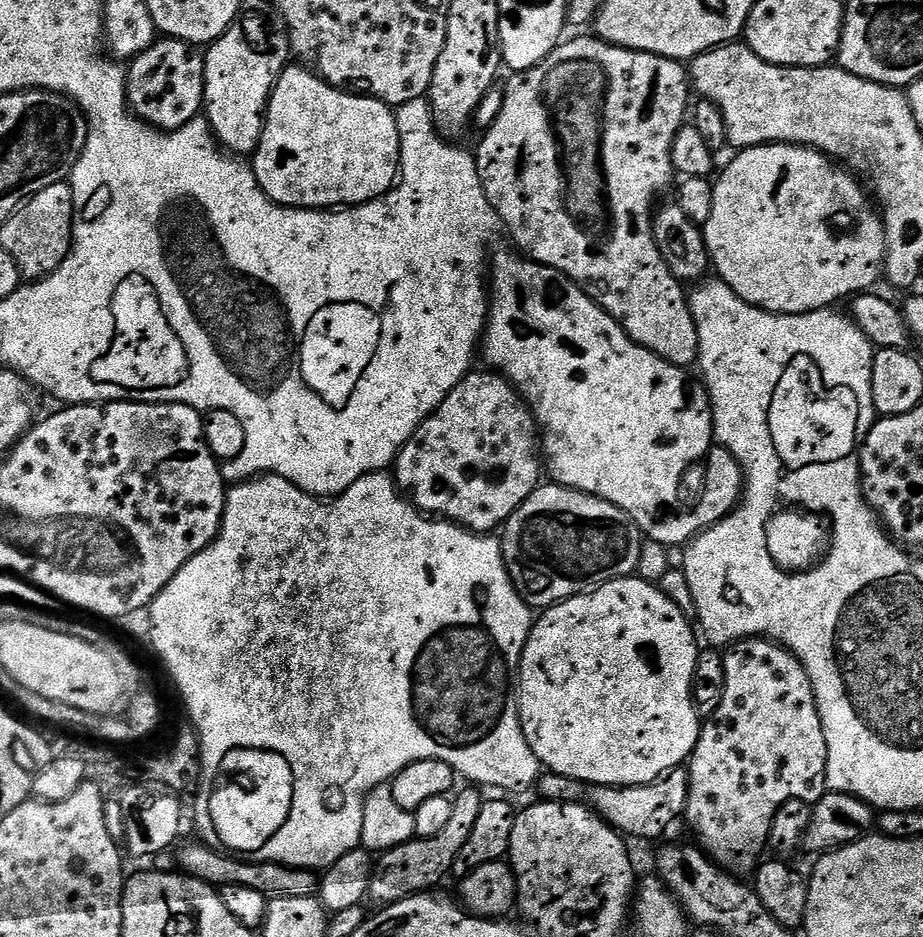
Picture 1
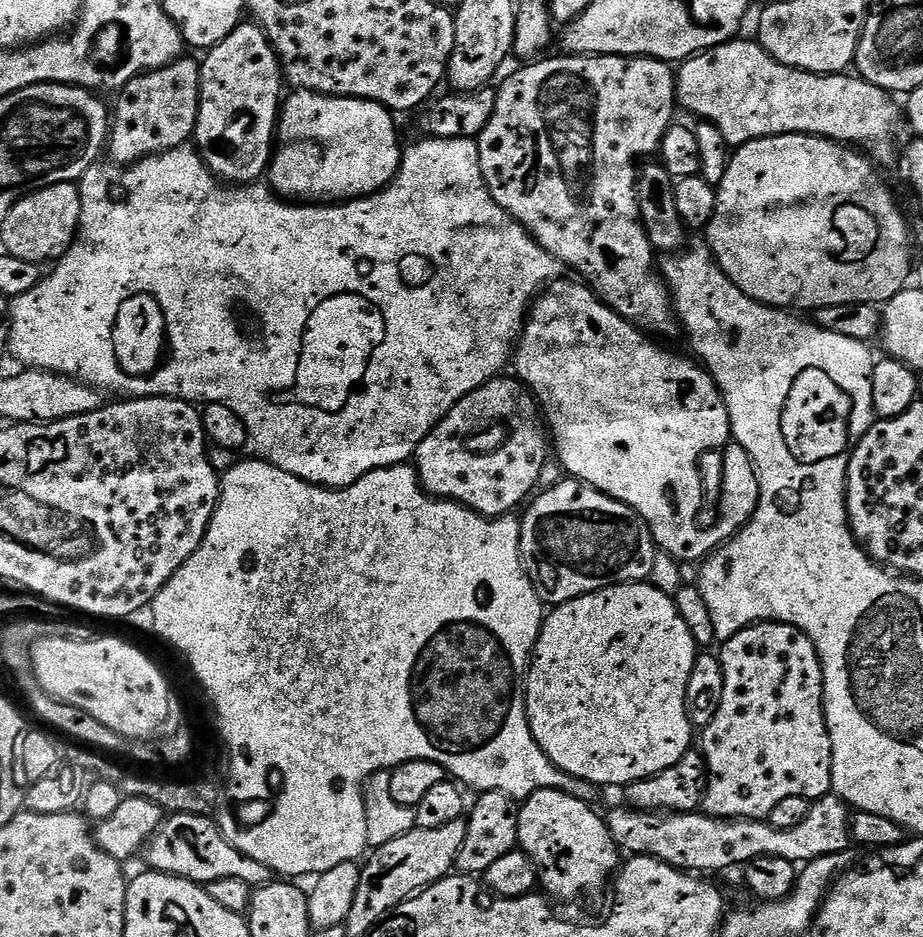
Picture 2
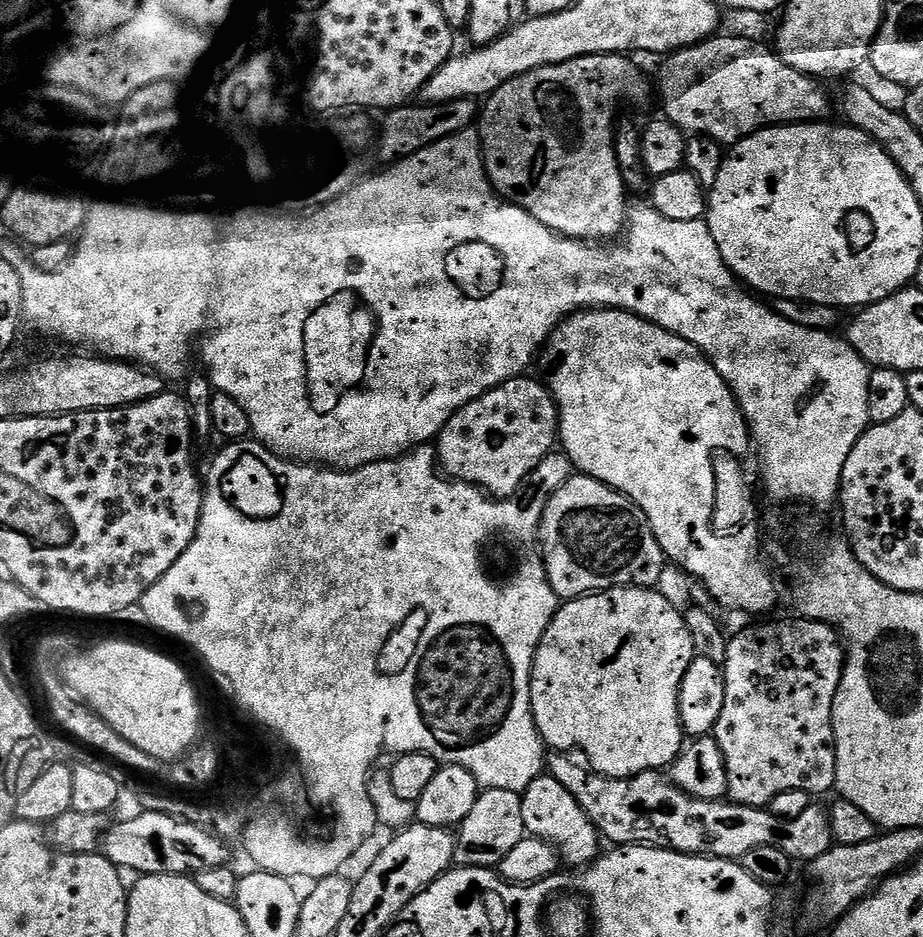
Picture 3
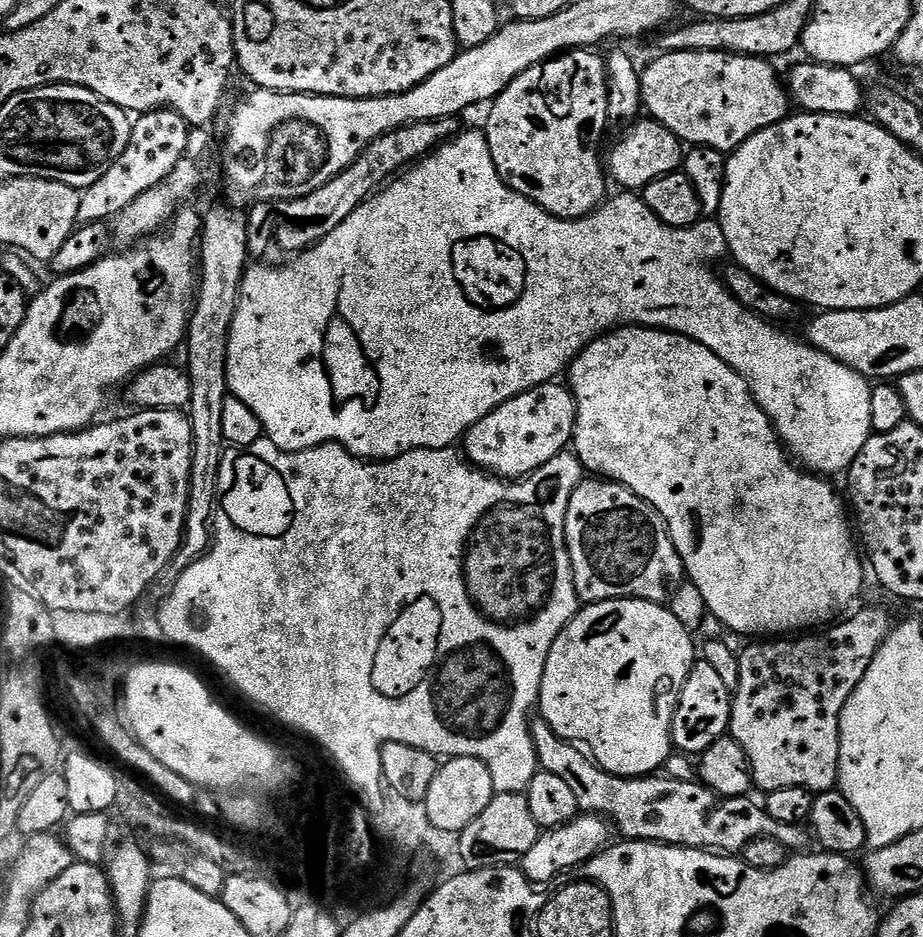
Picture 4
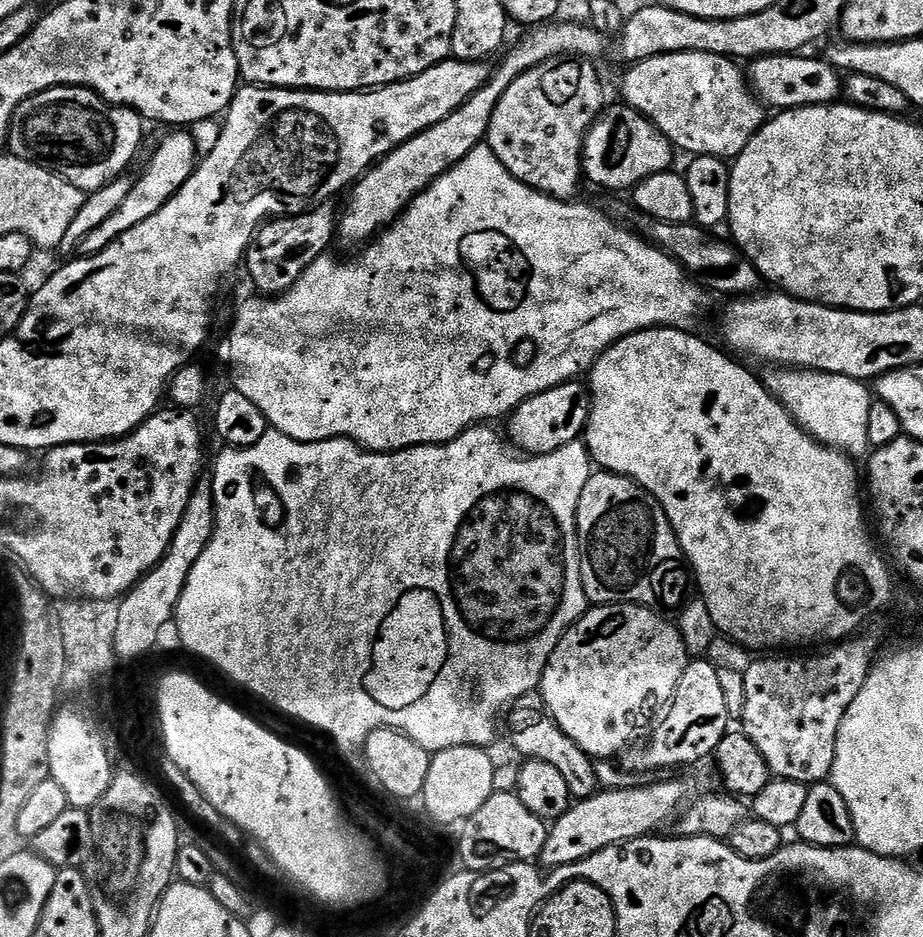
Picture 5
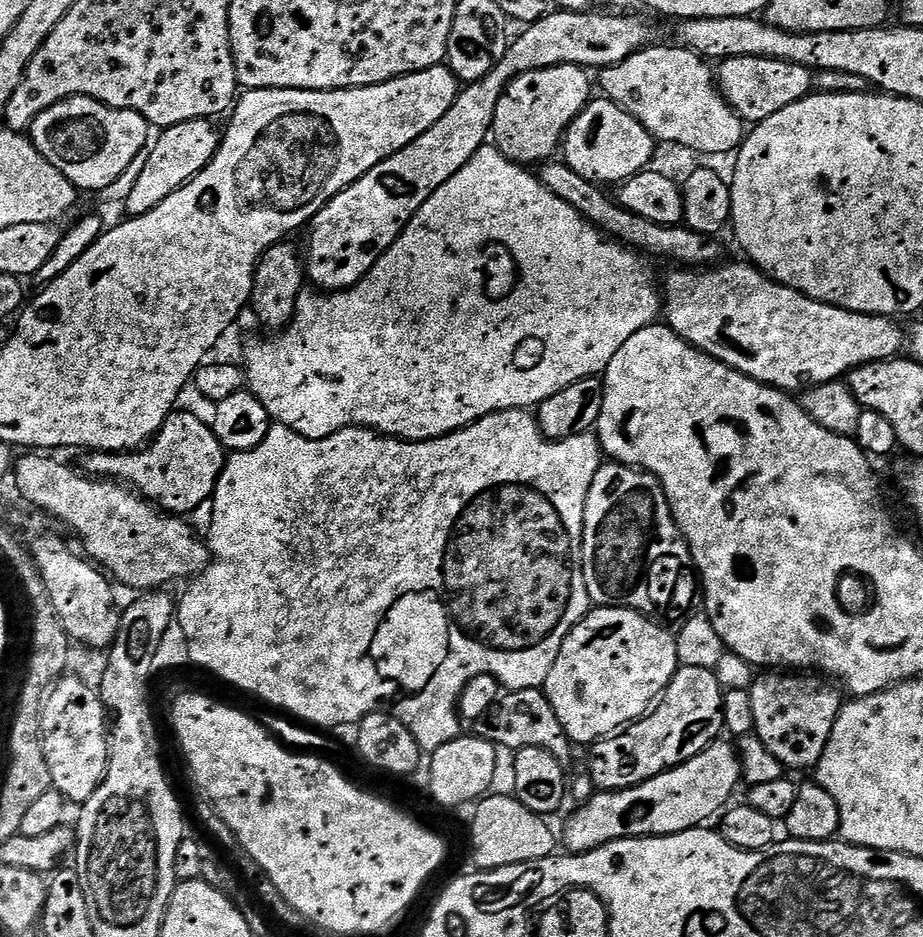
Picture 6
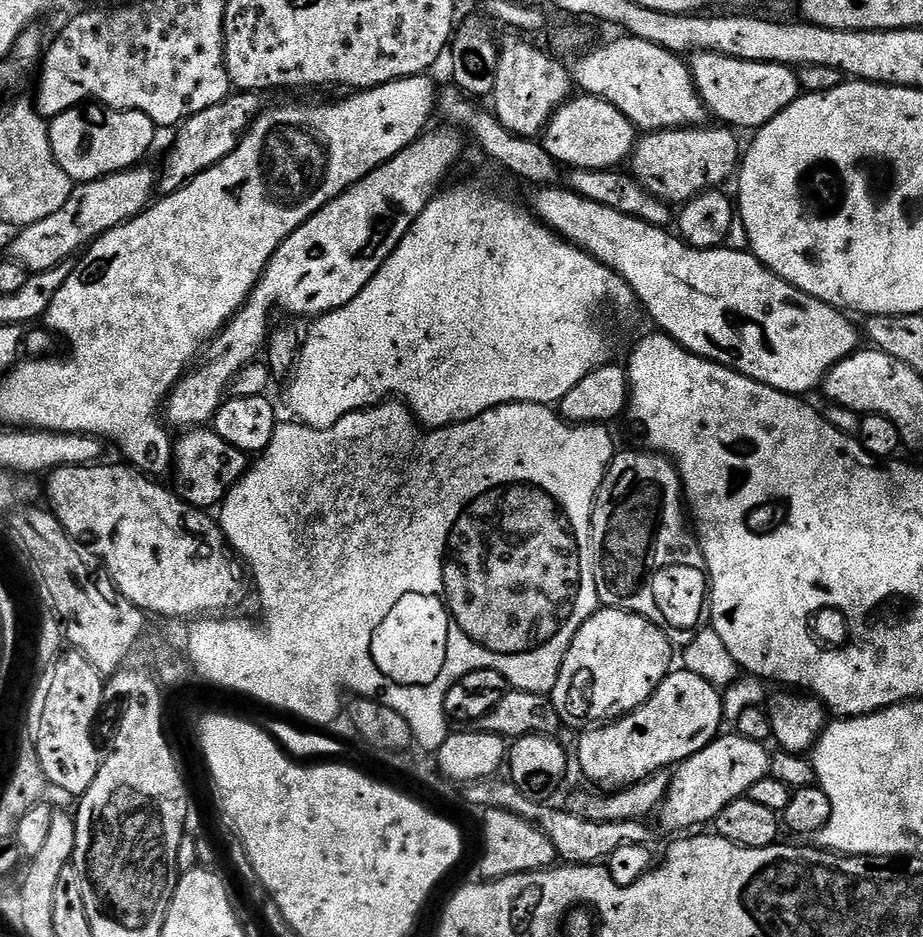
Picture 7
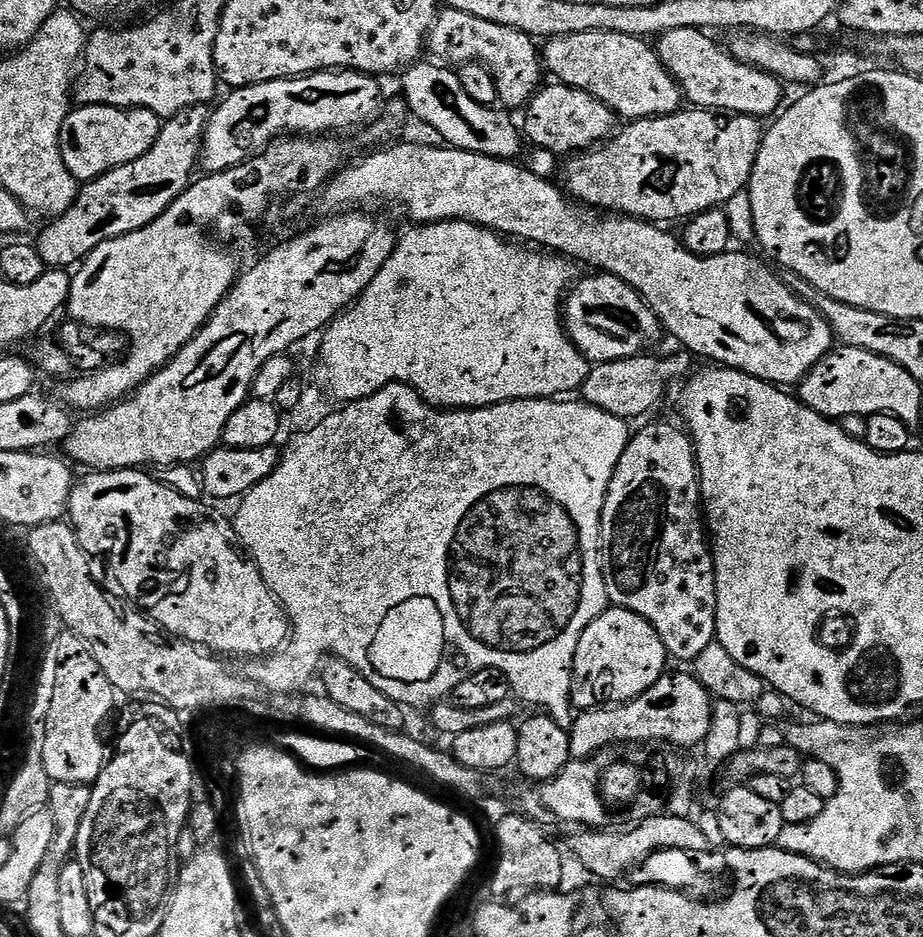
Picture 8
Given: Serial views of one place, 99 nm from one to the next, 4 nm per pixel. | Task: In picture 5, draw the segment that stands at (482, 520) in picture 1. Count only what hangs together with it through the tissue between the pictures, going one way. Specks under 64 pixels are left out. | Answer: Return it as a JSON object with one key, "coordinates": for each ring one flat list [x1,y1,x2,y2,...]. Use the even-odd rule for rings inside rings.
{"coordinates":[[587,383,559,384,558,387,546,390,516,407,507,421,507,439,521,453,530,456,554,454,554,450,562,450,562,446,585,435,591,409,592,393,589,392]]}

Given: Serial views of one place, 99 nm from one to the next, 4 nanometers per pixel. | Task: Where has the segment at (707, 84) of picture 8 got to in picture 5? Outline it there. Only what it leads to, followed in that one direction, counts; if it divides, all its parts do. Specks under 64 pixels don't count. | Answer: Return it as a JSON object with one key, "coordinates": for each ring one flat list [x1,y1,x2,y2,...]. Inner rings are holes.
{"coordinates":[[808,54,757,56,747,65,746,79,756,99,768,110,809,108,815,104,831,104,842,96,842,76,827,59,815,60]]}

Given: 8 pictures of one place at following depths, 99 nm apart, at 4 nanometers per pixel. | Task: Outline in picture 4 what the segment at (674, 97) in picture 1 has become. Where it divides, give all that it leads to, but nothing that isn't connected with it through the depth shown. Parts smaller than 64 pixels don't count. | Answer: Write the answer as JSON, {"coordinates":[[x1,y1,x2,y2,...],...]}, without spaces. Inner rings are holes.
{"coordinates":[[572,50,545,60,543,64,535,64,509,82,506,90,491,101,487,109,486,135,490,158,494,158,494,166,502,182,542,206,542,210,563,220,589,216,606,199,606,164,602,159,600,143,604,140,604,131,610,128,607,116,607,74,605,57,600,54,595,56,594,53,592,50]]}

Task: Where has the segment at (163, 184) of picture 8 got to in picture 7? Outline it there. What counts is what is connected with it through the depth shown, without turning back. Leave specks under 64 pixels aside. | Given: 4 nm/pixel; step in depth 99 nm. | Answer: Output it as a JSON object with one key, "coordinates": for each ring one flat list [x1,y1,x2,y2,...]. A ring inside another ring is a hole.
{"coordinates":[[133,166,97,180,77,183,58,214,50,214,50,218,42,218,42,222,25,224,17,231,20,233,12,240,11,259,29,273,45,272,64,260,72,260,93,240,105,236,119,224,133,220,153,203,152,191,155,193,158,188,157,173,144,167]]}

